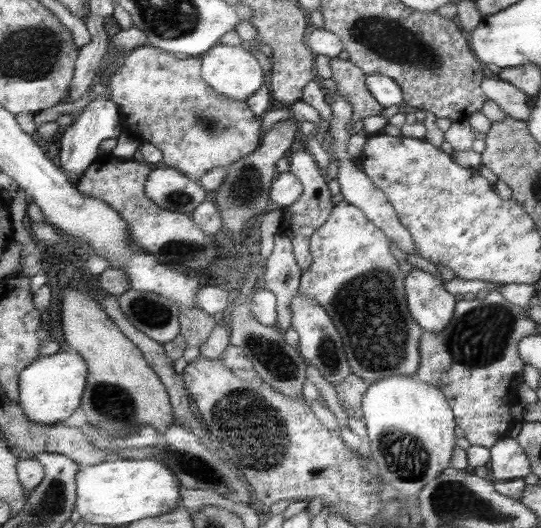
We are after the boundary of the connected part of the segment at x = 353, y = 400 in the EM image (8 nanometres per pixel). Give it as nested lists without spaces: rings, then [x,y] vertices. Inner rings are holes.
[[[354,372],[344,382],[336,384],[336,394],[338,394],[340,406],[344,408],[344,412],[350,412],[354,418],[362,420],[364,424],[366,424],[364,398],[368,392],[370,392],[370,384]]]

